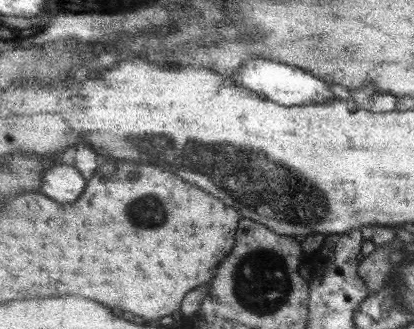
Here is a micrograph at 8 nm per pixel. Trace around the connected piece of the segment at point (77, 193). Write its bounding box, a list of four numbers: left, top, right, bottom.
[41,164,88,202]

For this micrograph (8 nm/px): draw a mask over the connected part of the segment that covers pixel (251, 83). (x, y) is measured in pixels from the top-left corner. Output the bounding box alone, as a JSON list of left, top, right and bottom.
[239,57,334,106]

